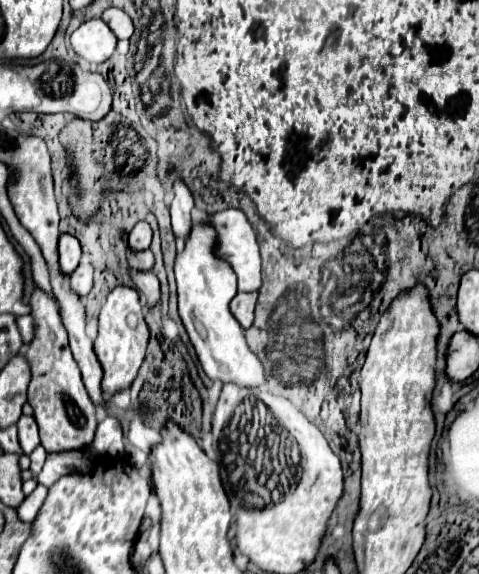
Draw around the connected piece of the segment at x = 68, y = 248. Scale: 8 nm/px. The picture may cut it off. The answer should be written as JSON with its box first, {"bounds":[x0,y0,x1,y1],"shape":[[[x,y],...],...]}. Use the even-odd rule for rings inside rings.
{"bounds":[58,232,80,274],"shape":[[[62,232],[58,240],[58,254],[60,254],[60,268],[66,274],[72,274],[80,260],[80,242],[76,236]]]}

